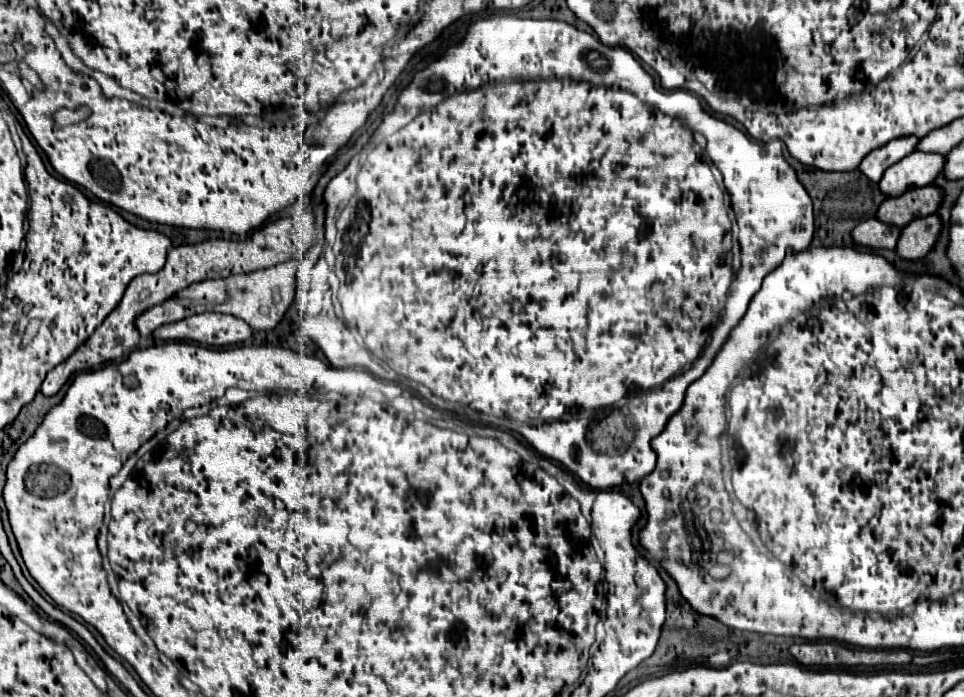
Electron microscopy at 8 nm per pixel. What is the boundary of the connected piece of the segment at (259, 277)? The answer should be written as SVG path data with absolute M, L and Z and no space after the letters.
M290 259L278 265L272 265L268 269L258 269L252 273L240 273L240 275L230 275L226 279L210 279L210 281L200 281L190 285L188 289L182 289L182 293L176 293L162 305L156 305L142 313L138 317L138 329L142 337L152 337L152 333L168 323L176 323L180 319L186 319L190 315L206 313L206 311L216 311L216 313L228 313L234 317L244 319L254 331L264 331L264 329L274 329L288 307L294 303L296 297L296 273L300 269L300 259Z

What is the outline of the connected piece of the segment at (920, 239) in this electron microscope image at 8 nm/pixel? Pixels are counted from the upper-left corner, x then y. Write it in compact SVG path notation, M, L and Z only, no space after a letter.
M936 213L914 219L910 225L902 229L902 235L896 247L898 255L912 261L922 259L934 247L940 231L942 231L942 219Z

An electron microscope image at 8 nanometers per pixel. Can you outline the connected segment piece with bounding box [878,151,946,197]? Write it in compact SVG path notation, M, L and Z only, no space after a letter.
M914 151L896 165L892 165L878 185L882 187L882 193L886 193L888 197L898 197L910 187L930 185L942 173L944 165L944 155Z

